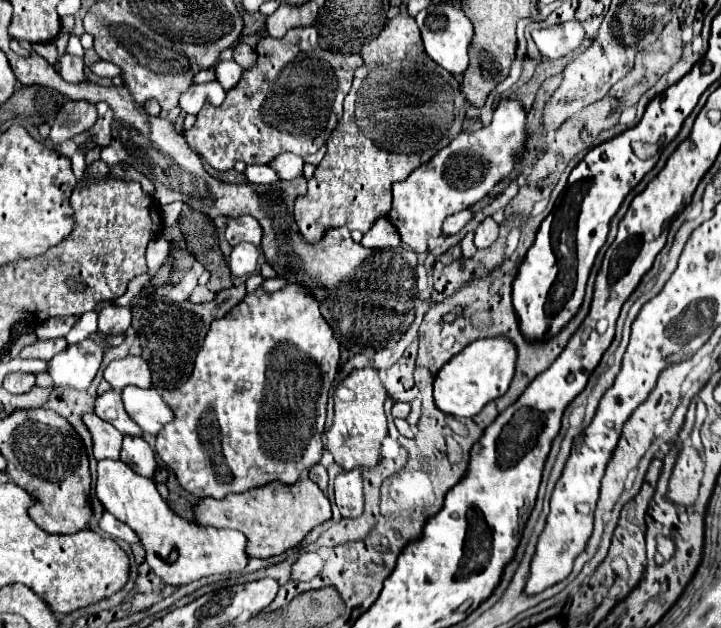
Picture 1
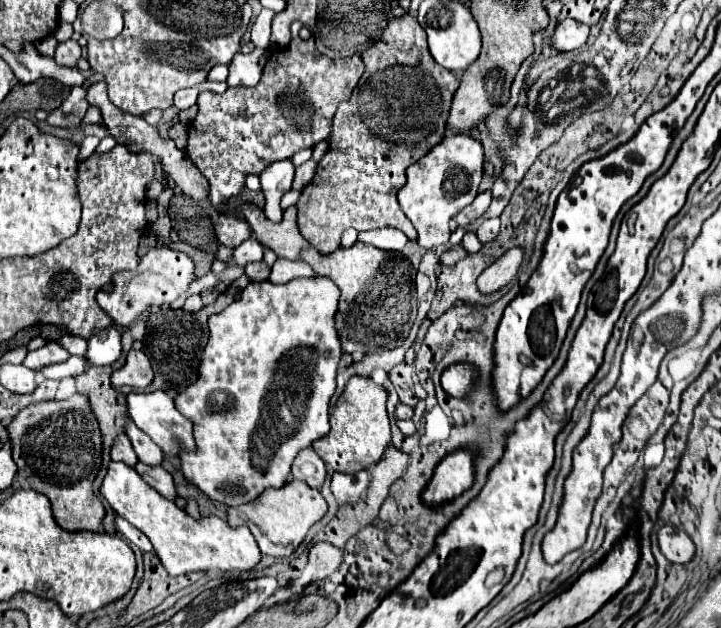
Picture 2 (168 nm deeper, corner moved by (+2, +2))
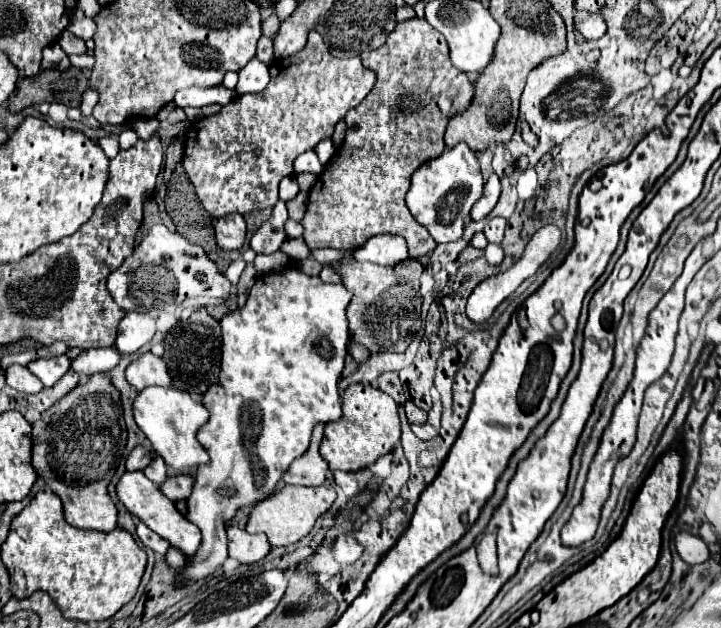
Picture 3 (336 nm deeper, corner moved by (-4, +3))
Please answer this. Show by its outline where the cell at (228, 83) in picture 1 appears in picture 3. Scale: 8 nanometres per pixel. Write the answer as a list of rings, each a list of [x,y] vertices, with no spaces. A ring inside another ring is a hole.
[[[252,58],[240,72],[238,72],[240,80],[236,86],[236,94],[254,94],[266,88],[268,80],[270,80],[270,72],[268,66],[262,64],[258,58]]]

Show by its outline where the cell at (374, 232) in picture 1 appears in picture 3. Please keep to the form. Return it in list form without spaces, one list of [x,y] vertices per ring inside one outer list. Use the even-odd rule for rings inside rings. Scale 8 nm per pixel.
[[[390,234],[372,236],[364,246],[364,260],[368,260],[368,262],[396,266],[398,262],[402,262],[406,258],[408,258],[406,240],[400,236],[390,236]]]

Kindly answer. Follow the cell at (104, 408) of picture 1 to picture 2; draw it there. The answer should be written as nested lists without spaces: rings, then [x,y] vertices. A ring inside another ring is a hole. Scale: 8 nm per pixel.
[[[130,417],[124,419],[124,433],[132,441],[138,461],[142,461],[146,465],[160,465],[162,451],[158,451],[158,447],[154,447],[154,441],[148,435],[142,435],[142,431],[138,431],[138,427],[134,427],[134,423],[130,423]]]

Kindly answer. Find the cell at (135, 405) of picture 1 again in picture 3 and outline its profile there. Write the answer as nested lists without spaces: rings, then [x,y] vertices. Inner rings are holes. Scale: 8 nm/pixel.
[[[146,388],[138,394],[134,402],[134,418],[138,428],[146,434],[152,450],[172,466],[174,470],[184,470],[208,462],[208,454],[196,440],[196,432],[208,422],[210,414],[202,402],[196,402],[188,392],[178,388]]]

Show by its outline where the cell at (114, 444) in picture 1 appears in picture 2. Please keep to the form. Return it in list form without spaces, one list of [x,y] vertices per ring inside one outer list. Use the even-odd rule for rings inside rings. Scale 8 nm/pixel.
[[[124,433],[118,435],[118,439],[114,439],[110,457],[112,457],[114,461],[124,461],[124,463],[130,465],[130,467],[134,467],[134,461],[138,461],[138,459],[136,459],[136,453],[134,453],[134,449],[132,449],[132,443],[130,443],[130,439],[128,439]]]

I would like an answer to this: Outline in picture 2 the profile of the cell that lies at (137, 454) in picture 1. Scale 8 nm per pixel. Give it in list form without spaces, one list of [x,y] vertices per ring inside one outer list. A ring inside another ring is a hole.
[[[136,463],[134,465],[136,473],[150,485],[154,487],[158,493],[162,493],[166,499],[172,499],[176,497],[176,491],[174,491],[174,481],[172,481],[172,475],[162,469],[160,465],[158,467],[150,467],[150,465],[144,465],[144,463]]]

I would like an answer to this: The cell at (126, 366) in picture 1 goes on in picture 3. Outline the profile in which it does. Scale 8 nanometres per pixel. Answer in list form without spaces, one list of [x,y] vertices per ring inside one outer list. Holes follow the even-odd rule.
[[[152,352],[142,354],[126,368],[126,380],[138,392],[142,392],[148,386],[170,386],[172,382],[166,362],[160,356],[154,356]]]

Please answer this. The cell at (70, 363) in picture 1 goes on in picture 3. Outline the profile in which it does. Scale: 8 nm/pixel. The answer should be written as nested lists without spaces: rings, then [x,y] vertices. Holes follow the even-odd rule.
[[[128,312],[118,326],[118,338],[116,338],[116,348],[122,354],[132,354],[138,352],[144,344],[152,340],[156,332],[156,324],[148,314],[138,314],[138,312]]]

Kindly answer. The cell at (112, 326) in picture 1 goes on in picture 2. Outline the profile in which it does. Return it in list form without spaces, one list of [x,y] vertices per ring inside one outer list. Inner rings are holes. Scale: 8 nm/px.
[[[154,247],[150,249],[140,265],[138,271],[120,271],[114,275],[112,281],[112,289],[108,291],[100,291],[96,295],[98,305],[102,307],[102,311],[106,311],[112,319],[112,323],[118,323],[118,327],[128,327],[144,309],[148,309],[150,305],[168,305],[172,301],[176,301],[186,289],[188,285],[194,281],[194,263],[188,255],[170,249],[170,247]]]

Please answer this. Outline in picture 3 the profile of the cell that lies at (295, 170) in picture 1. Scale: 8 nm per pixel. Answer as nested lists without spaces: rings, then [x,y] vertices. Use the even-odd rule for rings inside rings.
[[[332,138],[322,140],[322,142],[316,146],[316,154],[318,154],[320,162],[326,164],[326,162],[332,158],[332,154],[334,154],[334,142],[332,142]]]

